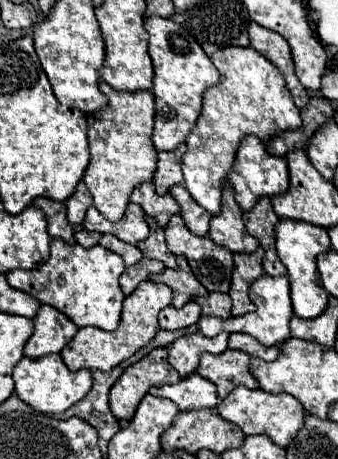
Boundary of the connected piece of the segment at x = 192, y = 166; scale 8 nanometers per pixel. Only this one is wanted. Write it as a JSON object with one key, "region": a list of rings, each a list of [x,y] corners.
{"region":[[[253,47],[219,49],[211,61],[219,69],[221,81],[217,87],[207,89],[197,125],[187,137],[183,175],[191,197],[211,215],[219,215],[223,183],[227,181],[227,175],[235,163],[241,139],[255,135],[267,145],[271,137],[283,131],[299,129],[301,117],[283,83],[283,75],[279,75],[277,67],[273,67]]]}

